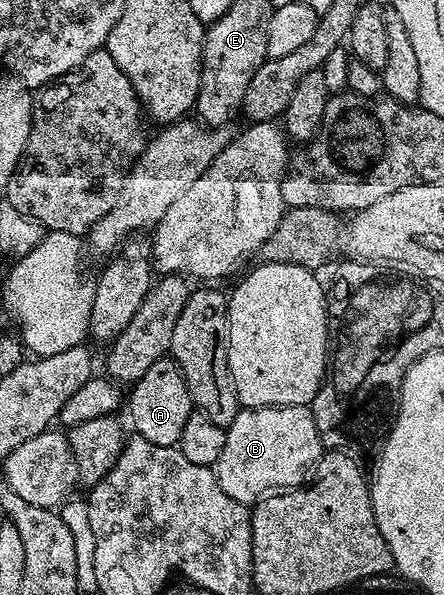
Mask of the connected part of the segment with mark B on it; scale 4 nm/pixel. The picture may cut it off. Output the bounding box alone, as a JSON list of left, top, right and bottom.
[212,404,324,506]

